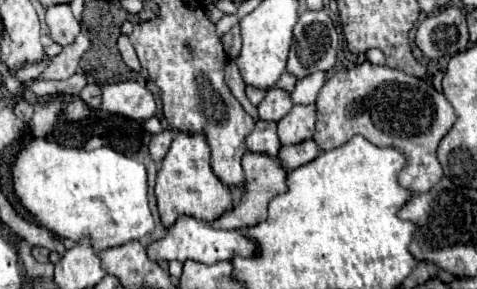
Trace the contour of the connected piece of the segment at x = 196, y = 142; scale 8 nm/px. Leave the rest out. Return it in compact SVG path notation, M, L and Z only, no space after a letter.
M178 132L168 154L164 156L156 178L156 202L160 218L166 226L174 224L178 216L188 214L204 222L212 222L224 210L232 208L232 196L210 168L210 146L204 134Z

